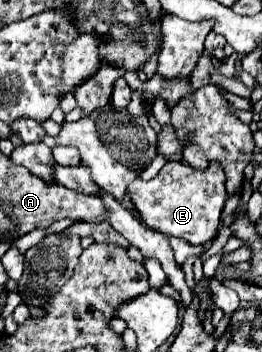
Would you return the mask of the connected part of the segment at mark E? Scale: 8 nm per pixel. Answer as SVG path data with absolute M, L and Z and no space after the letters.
M211 160L208 168L199 170L184 162L166 162L150 180L132 180L126 196L140 214L146 228L164 236L176 236L190 244L206 244L218 234L220 212L226 200L226 177L221 165Z

